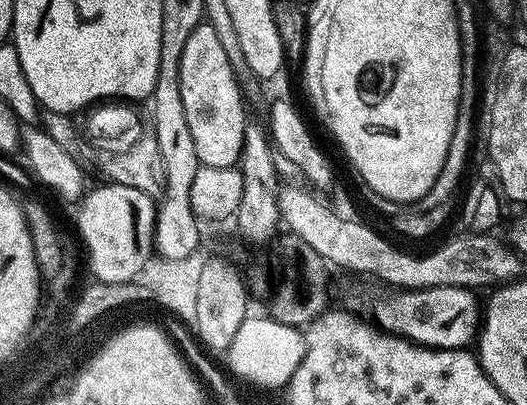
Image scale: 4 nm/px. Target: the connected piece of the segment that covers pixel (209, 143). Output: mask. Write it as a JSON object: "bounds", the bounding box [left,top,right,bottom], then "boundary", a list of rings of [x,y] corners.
{"bounds":[179,21,249,167],"boundary":[[[203,21],[189,33],[185,41],[179,63],[179,85],[181,101],[184,102],[185,121],[188,122],[189,133],[192,134],[193,144],[196,146],[197,157],[202,166],[232,167],[240,162],[243,149],[243,134],[249,125],[243,117],[243,102],[245,96],[241,84],[233,70],[231,63],[225,57],[225,49],[219,40],[220,32]]]}

